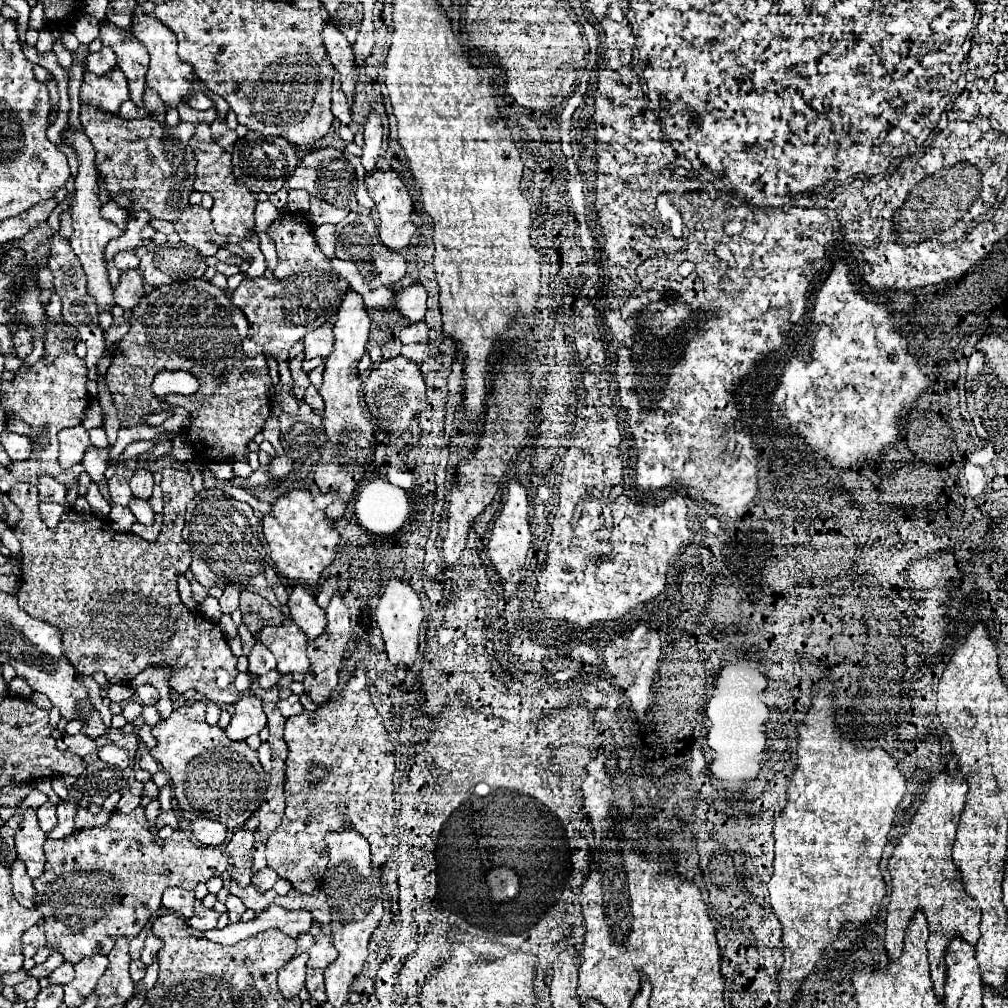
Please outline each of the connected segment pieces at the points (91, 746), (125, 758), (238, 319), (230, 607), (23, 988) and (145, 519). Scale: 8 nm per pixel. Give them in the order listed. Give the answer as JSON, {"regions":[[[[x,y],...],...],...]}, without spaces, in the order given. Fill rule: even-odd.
{"regions":[[[[75,734],[75,736],[61,736],[57,740],[57,748],[59,750],[67,750],[71,754],[77,754],[77,756],[87,756],[91,754],[97,746],[95,746],[95,740],[85,736],[85,734]]],[[[107,744],[107,746],[103,746],[103,748],[99,750],[99,758],[101,758],[103,762],[111,764],[111,766],[117,766],[117,768],[125,768],[125,766],[131,764],[129,754],[127,754],[125,750],[117,748],[115,744]]],[[[183,280],[183,282],[173,282],[167,286],[153,288],[149,294],[145,294],[139,302],[137,308],[133,308],[129,316],[129,332],[121,338],[119,350],[115,350],[113,362],[105,374],[105,384],[119,408],[119,420],[123,428],[137,426],[137,424],[147,424],[141,422],[145,416],[161,412],[161,408],[153,406],[153,392],[151,392],[151,382],[153,376],[161,370],[187,370],[199,380],[199,390],[191,396],[167,396],[167,404],[171,406],[181,406],[187,410],[187,414],[193,418],[193,424],[185,430],[187,440],[193,444],[193,450],[197,458],[213,462],[213,460],[235,460],[235,458],[249,458],[249,448],[247,444],[253,440],[257,432],[261,432],[267,416],[271,414],[271,402],[269,402],[269,378],[267,358],[263,354],[258,354],[254,358],[249,358],[241,342],[247,336],[249,322],[245,314],[233,306],[231,298],[227,296],[225,290],[213,286],[207,280]]],[[[227,586],[227,588],[223,590],[223,596],[219,598],[219,604],[221,604],[221,610],[223,610],[225,614],[235,612],[235,610],[239,608],[239,592],[237,592],[235,588]]],[[[27,976],[25,982],[21,982],[21,984],[15,986],[15,992],[19,994],[19,1000],[21,1000],[21,1002],[27,1002],[27,1000],[35,998],[35,996],[39,994],[39,990],[41,990],[41,988],[39,988],[39,980],[33,978],[33,976]]],[[[133,496],[131,502],[129,502],[129,510],[135,514],[135,518],[137,518],[141,524],[151,524],[151,522],[155,520],[155,512],[153,512],[149,500],[143,500],[143,498]]]]}

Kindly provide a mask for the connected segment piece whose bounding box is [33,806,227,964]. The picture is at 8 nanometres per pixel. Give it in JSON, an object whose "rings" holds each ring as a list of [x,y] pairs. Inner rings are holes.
{"rings":[[[137,806],[131,814],[115,810],[111,818],[97,828],[77,830],[63,840],[45,842],[45,872],[33,880],[35,908],[43,914],[47,946],[57,948],[65,960],[77,964],[81,958],[95,954],[109,954],[119,936],[135,938],[149,916],[159,910],[161,894],[169,886],[193,890],[199,882],[221,876],[227,868],[227,856],[217,846],[203,846],[189,840],[189,836],[177,828],[171,838],[161,840],[155,836],[145,820],[143,806]]]}

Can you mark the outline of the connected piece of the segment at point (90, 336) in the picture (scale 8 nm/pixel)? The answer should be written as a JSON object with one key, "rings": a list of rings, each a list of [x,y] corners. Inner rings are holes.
{"rings":[[[53,234],[49,240],[49,248],[51,248],[49,268],[53,270],[53,276],[55,276],[53,284],[55,284],[57,294],[61,296],[61,302],[63,302],[63,318],[65,318],[65,322],[71,322],[73,326],[77,326],[81,340],[87,344],[87,356],[85,356],[87,368],[93,368],[93,366],[97,366],[99,358],[105,354],[105,336],[103,336],[103,330],[99,326],[99,310],[97,310],[95,298],[89,296],[89,292],[87,292],[85,270],[79,264],[77,254],[71,250],[67,238]]]}

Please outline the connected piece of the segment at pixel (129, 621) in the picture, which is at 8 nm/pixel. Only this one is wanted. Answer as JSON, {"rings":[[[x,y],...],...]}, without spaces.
{"rings":[[[163,468],[161,488],[165,500],[163,526],[157,540],[147,542],[137,538],[133,532],[115,532],[107,520],[95,514],[83,514],[75,510],[71,510],[71,514],[67,512],[67,516],[63,512],[59,526],[49,530],[39,516],[37,486],[13,486],[9,490],[9,498],[21,510],[21,522],[13,530],[21,542],[21,586],[17,600],[25,612],[61,630],[63,654],[77,670],[85,674],[101,670],[109,682],[127,684],[147,666],[171,666],[171,688],[175,688],[179,694],[195,690],[217,706],[229,706],[239,700],[239,692],[233,684],[237,676],[237,658],[229,650],[219,626],[207,620],[203,614],[189,610],[181,602],[177,590],[177,574],[187,572],[191,564],[191,550],[183,540],[185,506],[195,498],[191,474],[187,470]]]}

